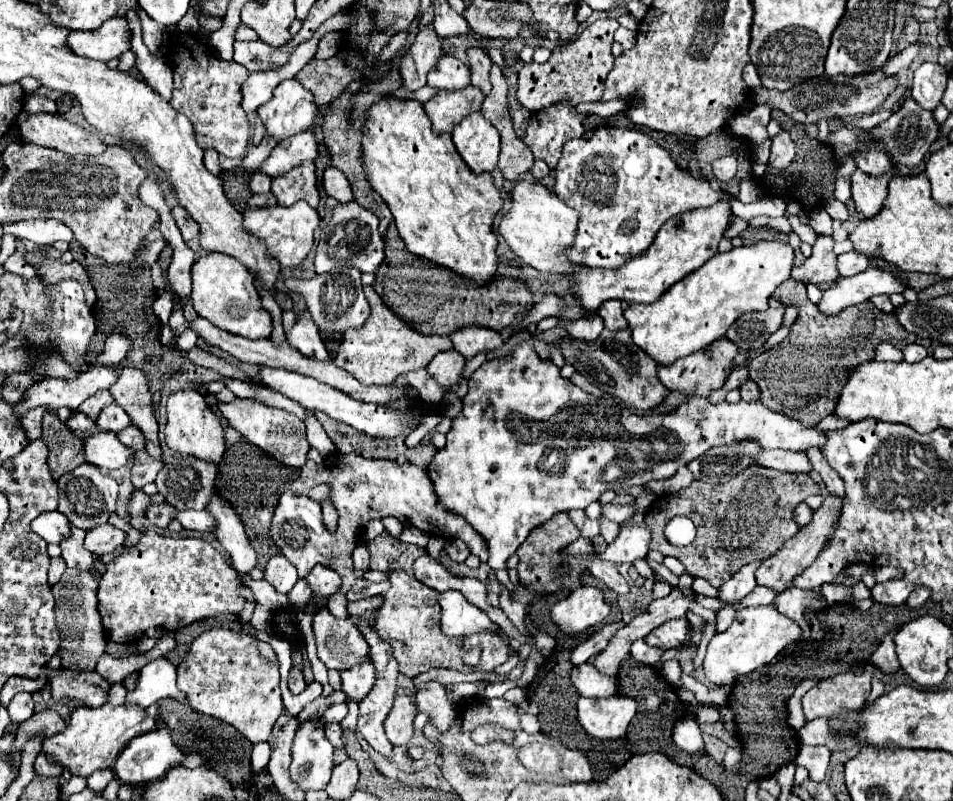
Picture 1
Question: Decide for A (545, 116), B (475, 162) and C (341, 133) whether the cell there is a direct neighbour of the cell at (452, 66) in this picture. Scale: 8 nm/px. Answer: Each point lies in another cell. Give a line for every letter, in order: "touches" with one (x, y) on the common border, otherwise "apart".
A: apart
B: apart
C: apart

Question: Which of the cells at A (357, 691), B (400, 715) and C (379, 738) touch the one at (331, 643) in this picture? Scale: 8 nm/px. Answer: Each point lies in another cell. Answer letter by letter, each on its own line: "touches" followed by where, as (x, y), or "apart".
A: touches (355, 665)
B: apart
C: touches (363, 638)

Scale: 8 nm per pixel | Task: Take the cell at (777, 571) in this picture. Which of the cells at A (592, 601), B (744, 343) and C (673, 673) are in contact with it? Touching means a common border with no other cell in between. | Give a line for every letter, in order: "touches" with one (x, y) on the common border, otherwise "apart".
A: apart
B: apart
C: apart

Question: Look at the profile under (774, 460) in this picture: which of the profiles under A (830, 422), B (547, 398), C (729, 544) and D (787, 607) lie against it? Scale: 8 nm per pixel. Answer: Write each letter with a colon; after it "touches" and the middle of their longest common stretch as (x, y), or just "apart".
A: apart
B: touches (783, 448)
C: touches (781, 470)
D: apart

